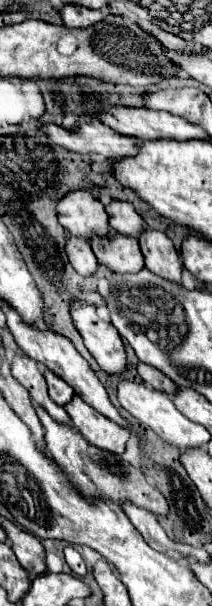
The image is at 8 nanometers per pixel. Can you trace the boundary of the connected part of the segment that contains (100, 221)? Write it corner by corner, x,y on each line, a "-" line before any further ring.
85,190
63,196
57,204
57,216
71,236
91,240
93,236
107,238
111,234
105,206

